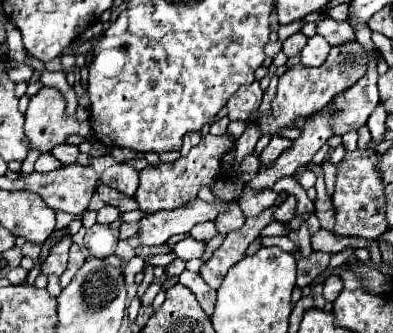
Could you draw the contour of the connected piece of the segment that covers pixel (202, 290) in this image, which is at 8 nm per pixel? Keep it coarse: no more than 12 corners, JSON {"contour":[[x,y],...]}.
{"contour":[[190,270],[180,274],[180,284],[196,294],[202,310],[212,316],[216,290]]}

